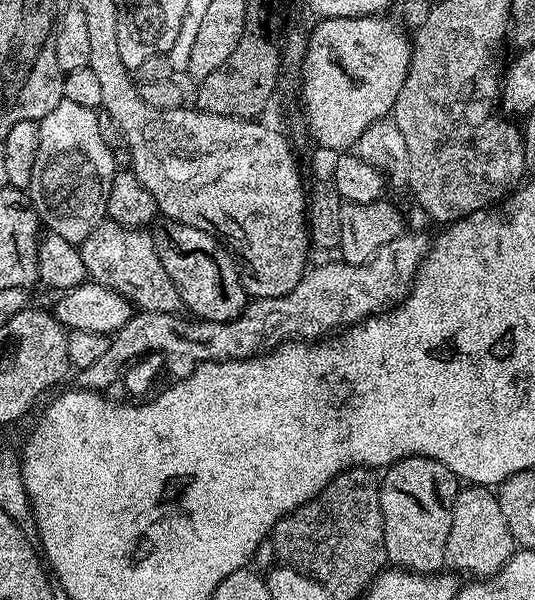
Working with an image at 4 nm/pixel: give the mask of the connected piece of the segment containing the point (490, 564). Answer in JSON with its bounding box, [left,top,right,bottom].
[444,485,514,579]

